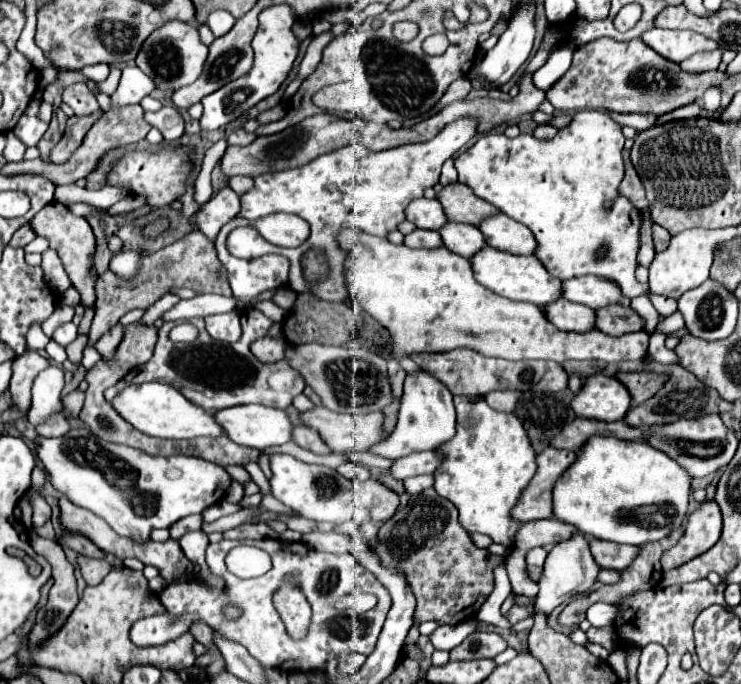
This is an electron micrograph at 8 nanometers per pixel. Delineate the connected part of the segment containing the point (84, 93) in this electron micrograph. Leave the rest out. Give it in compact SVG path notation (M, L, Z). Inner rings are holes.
M74 83L74 85L66 87L62 93L62 101L66 105L70 105L78 117L92 115L94 111L100 109L96 97L88 91L88 87L84 83Z

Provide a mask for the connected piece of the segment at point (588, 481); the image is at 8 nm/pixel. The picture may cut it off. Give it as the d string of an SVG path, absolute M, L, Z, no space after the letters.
M596 435L556 481L554 517L594 539L644 545L668 537L682 525L690 493L692 477L664 451L648 443Z

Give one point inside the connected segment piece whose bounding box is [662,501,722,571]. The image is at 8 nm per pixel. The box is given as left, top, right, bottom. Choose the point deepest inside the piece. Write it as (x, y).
(704, 525)

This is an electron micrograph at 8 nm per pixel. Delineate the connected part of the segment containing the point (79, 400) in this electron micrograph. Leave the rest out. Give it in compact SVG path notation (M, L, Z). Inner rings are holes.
M74 389L72 393L68 393L64 399L62 399L62 403L64 403L64 411L70 415L78 415L80 411L82 411L82 407L84 407L84 391L80 391L80 389Z

